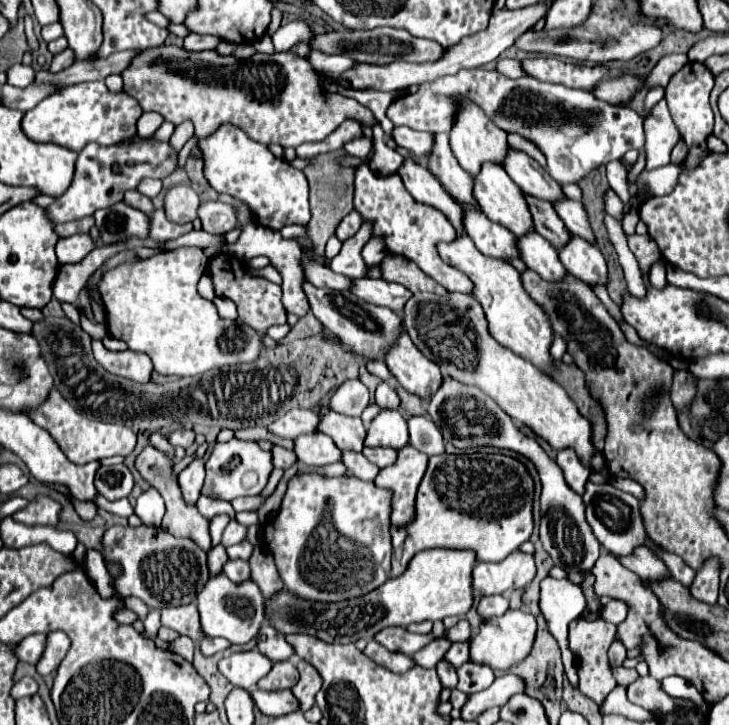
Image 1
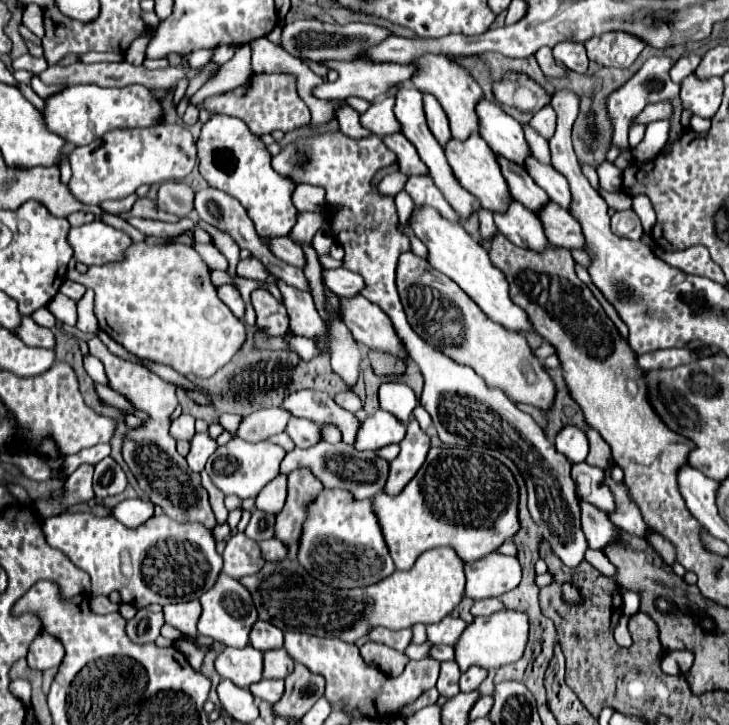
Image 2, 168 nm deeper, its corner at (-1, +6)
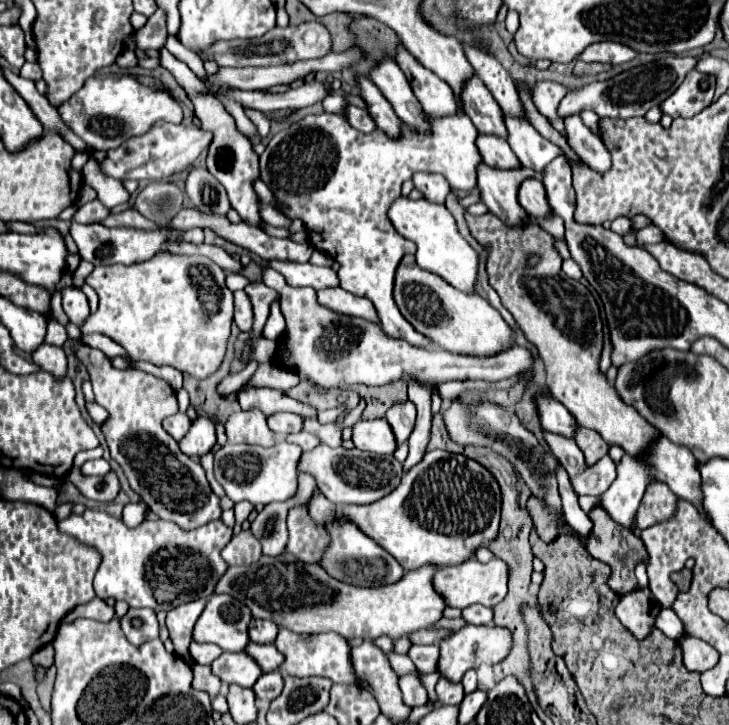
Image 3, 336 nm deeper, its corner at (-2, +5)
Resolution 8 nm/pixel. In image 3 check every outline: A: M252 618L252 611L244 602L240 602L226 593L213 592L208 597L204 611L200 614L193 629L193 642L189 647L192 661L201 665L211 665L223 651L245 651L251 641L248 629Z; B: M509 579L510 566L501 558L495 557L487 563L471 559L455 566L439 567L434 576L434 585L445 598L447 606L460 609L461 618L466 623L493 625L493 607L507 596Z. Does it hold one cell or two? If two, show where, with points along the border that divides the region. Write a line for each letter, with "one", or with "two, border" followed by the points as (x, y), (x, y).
A: two, border (193, 641), (215, 643), (222, 651)
B: two, border (492, 607), (476, 603), (468, 605), (461, 611)

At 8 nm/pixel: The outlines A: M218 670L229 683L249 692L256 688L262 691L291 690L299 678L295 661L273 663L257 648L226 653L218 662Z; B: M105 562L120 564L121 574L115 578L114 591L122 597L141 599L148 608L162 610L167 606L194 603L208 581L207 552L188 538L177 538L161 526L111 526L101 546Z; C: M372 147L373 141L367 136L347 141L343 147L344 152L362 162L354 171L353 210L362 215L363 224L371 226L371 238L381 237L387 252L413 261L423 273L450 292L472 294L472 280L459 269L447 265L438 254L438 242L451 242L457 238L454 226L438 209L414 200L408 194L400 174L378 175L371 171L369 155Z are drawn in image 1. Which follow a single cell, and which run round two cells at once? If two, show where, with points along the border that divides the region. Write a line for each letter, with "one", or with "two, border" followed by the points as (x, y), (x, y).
A: two, border (273, 663), (269, 671), (256, 684), (257, 687)
B: one
C: one

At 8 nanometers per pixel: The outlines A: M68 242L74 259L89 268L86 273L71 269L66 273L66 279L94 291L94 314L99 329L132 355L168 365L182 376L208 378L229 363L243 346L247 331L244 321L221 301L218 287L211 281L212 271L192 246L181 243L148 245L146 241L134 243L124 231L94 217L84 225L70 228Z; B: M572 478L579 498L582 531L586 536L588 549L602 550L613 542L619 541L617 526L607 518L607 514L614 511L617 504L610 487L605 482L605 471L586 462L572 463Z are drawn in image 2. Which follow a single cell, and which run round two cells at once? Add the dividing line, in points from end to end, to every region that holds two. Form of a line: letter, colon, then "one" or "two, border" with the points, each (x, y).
A: two, border (133, 242), (126, 249), (122, 260), (88, 266)
B: two, border (579, 499), (596, 506), (606, 514)

